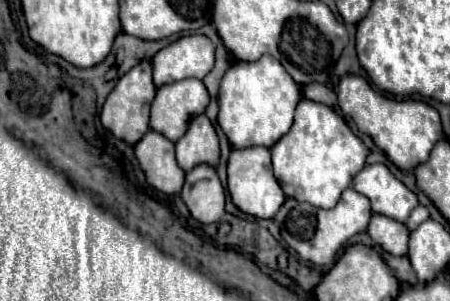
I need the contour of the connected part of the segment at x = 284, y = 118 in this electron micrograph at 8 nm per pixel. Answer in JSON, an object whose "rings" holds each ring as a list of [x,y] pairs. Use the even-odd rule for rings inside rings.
{"rings":[[[264,55],[254,63],[234,63],[220,83],[218,125],[236,149],[272,147],[292,127],[294,109],[300,99],[300,87],[274,57]]]}

